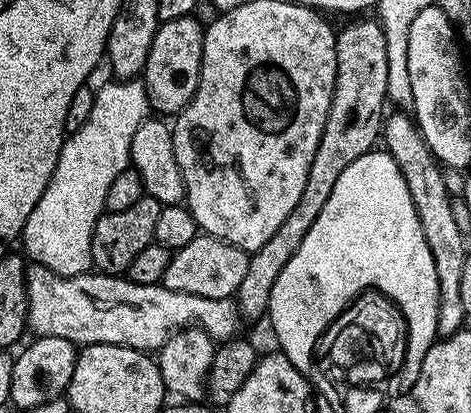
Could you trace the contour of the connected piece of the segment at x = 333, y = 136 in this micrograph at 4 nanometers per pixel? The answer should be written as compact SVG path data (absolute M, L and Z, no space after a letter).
M368 17L353 18L345 22L348 24L344 28L336 31L336 84L330 101L330 113L318 141L314 161L310 161L310 174L306 177L306 186L302 188L302 197L298 197L298 205L294 205L290 217L282 221L278 233L274 233L262 249L251 252L246 277L242 277L242 285L234 296L234 302L245 320L263 320L267 316L270 293L274 289L274 281L278 281L278 273L282 273L286 261L294 257L302 237L310 233L310 225L314 225L318 213L322 213L322 205L326 205L338 177L342 177L342 169L354 165L358 157L373 150L381 138L386 118L384 107L388 103L386 33L382 33L375 18L364 18Z

